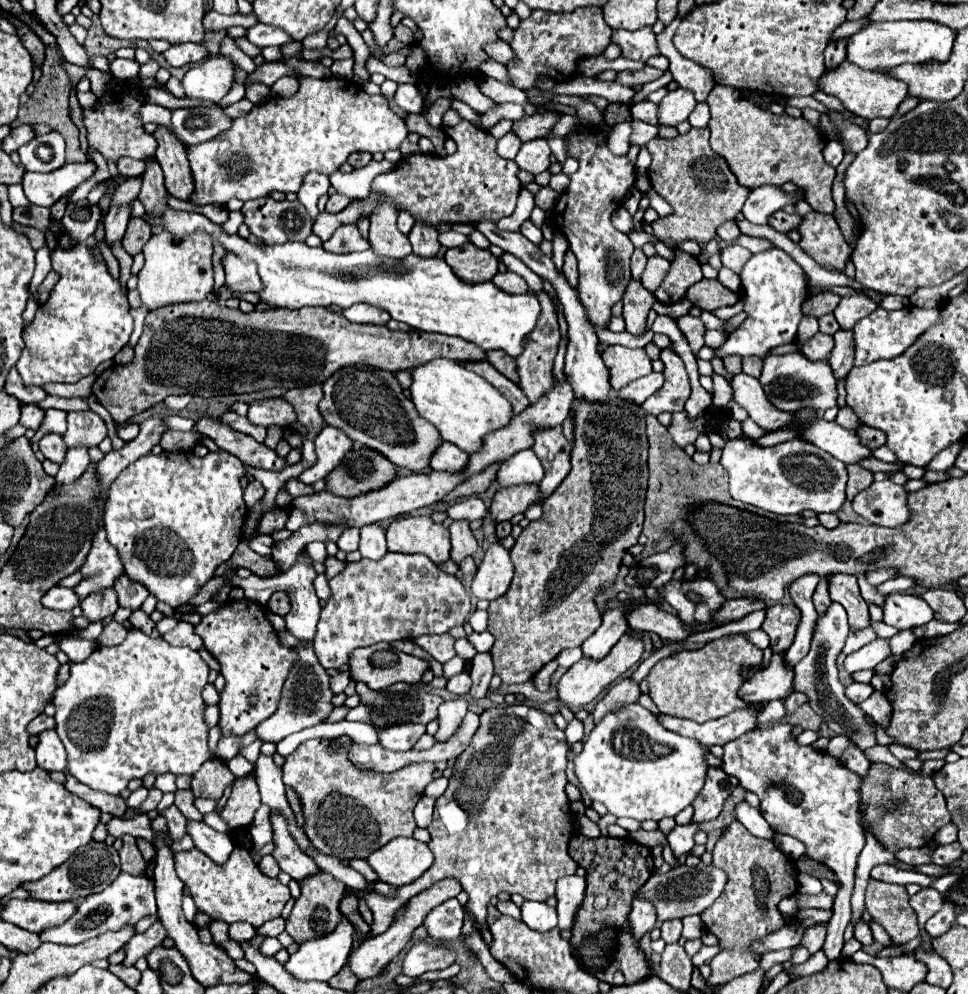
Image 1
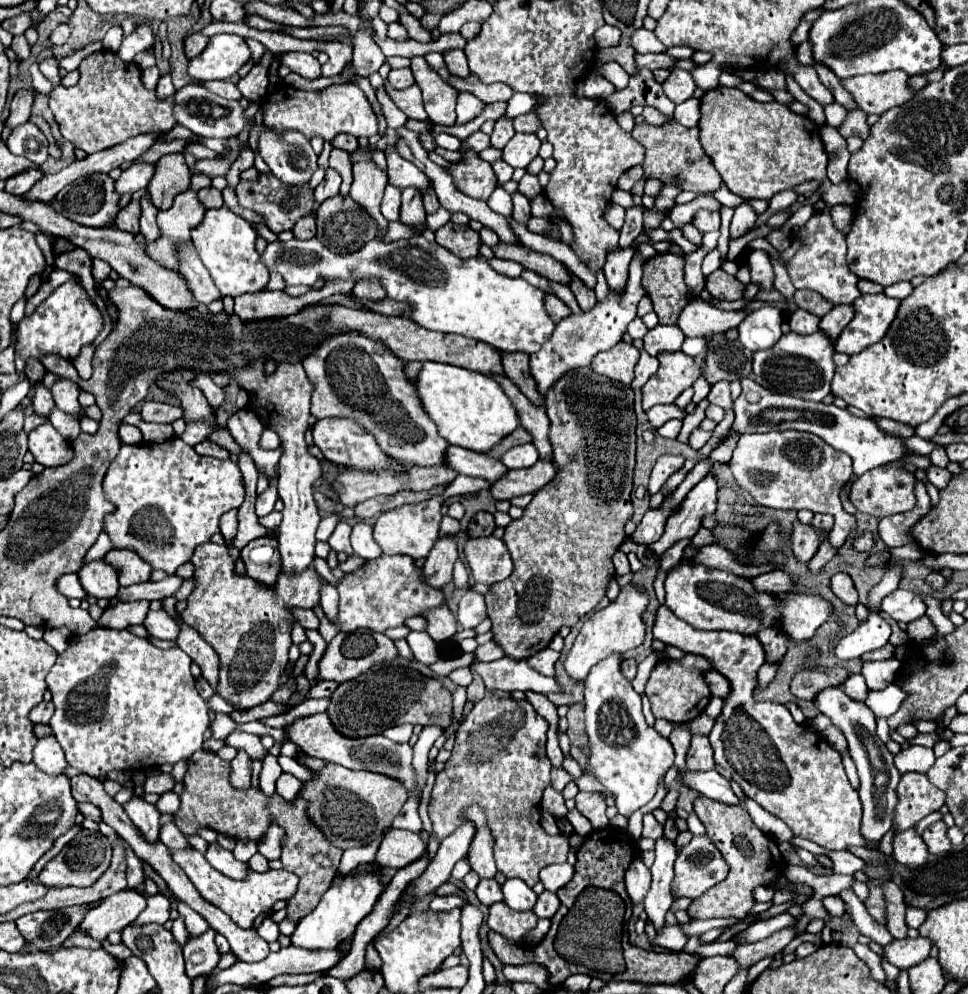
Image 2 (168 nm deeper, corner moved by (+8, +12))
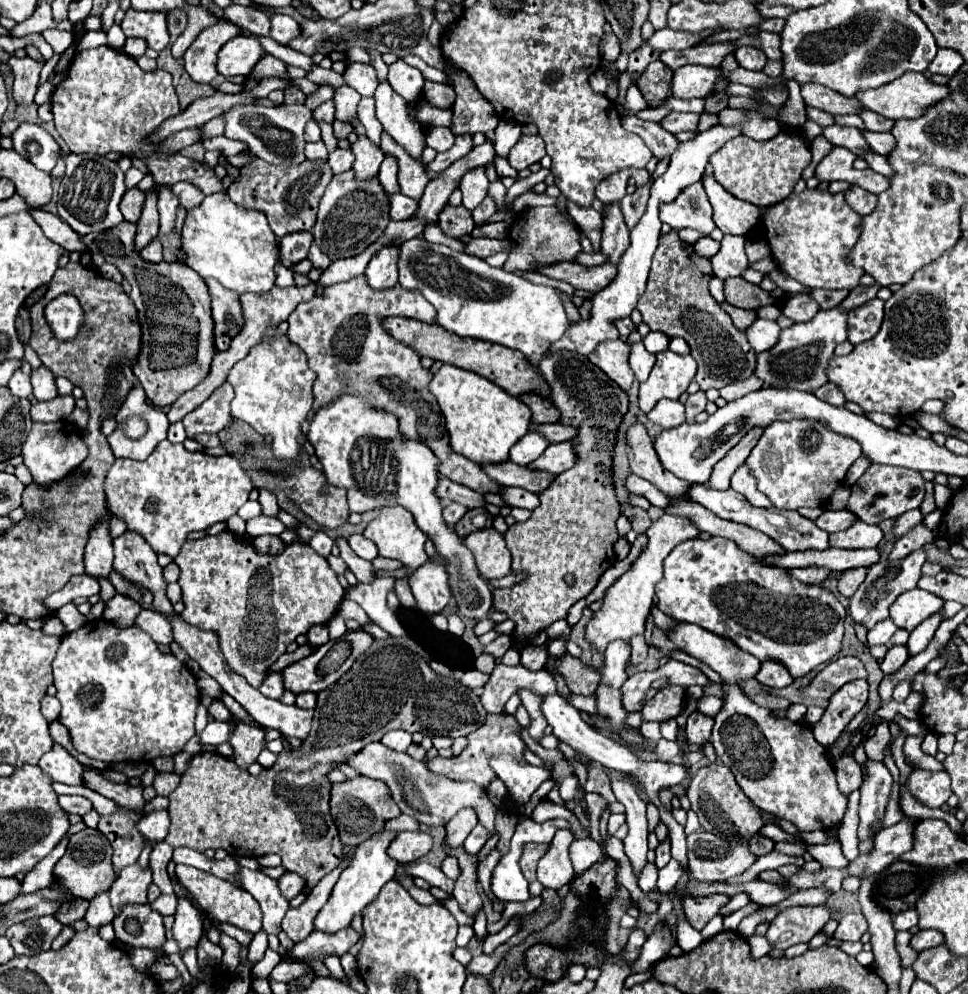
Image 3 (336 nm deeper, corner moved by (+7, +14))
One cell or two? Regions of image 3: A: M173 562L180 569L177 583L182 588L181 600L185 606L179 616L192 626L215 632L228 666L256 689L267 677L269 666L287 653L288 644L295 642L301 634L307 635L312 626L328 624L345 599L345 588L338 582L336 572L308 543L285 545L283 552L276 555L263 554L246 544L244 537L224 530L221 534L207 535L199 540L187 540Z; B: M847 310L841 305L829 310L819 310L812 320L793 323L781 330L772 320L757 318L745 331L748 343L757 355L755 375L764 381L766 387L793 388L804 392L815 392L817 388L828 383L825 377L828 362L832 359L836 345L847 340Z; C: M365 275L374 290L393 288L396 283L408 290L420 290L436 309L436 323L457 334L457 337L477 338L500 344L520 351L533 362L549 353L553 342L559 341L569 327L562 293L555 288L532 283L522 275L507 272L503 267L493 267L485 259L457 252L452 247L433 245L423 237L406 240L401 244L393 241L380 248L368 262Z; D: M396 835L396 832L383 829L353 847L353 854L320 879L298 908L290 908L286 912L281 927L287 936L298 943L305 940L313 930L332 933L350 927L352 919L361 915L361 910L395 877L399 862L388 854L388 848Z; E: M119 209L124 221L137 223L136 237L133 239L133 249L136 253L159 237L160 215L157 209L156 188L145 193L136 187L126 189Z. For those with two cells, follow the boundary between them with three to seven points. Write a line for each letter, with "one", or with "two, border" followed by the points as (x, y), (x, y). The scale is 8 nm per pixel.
A: one
B: two, border (781, 330), (776, 344), (757, 355)
C: two, border (400, 244), (396, 264), (398, 282)
D: two, border (350, 856), (348, 863), (332, 886), (327, 900), (315, 915), (313, 921), (315, 929)
E: two, border (145, 193), (144, 203), (137, 223)

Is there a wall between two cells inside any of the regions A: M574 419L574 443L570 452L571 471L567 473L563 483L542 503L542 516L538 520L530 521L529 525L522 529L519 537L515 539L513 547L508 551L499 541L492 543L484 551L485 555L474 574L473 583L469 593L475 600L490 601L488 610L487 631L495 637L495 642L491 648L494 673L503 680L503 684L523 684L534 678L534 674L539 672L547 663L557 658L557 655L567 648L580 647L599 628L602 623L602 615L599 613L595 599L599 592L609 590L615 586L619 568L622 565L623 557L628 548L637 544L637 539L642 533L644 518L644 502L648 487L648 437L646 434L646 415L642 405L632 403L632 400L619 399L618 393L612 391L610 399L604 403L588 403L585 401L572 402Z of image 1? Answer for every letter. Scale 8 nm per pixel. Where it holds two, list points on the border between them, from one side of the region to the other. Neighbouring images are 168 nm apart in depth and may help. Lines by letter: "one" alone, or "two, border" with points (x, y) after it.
A: two, border (509, 551), (509, 558), (513, 565), (512, 578), (506, 591), (490, 601)

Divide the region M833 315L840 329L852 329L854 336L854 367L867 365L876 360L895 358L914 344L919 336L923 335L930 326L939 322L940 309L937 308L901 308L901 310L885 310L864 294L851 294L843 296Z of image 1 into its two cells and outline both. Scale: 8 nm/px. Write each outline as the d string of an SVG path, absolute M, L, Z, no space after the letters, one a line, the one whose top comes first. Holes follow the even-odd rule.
M851 294L850 296L841 297L839 304L833 310L833 315L835 315L840 329L850 330L855 327L859 320L870 316L871 312L874 312L877 308L876 302L868 296Z
M879 305L870 316L866 316L855 324L852 329L854 336L854 367L867 365L876 360L895 358L914 344L930 326L939 322L940 309L937 308L901 308L889 311Z

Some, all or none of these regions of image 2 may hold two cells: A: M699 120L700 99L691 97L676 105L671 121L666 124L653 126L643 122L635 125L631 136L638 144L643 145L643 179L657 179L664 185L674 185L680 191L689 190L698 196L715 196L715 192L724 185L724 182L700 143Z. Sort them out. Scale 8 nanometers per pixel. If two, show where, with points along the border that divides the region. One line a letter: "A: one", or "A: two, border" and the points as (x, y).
A: two, border (672, 119), (676, 119), (687, 127), (697, 126)

